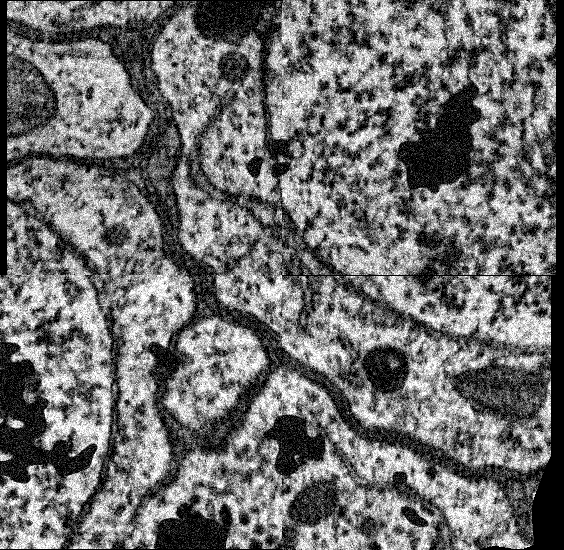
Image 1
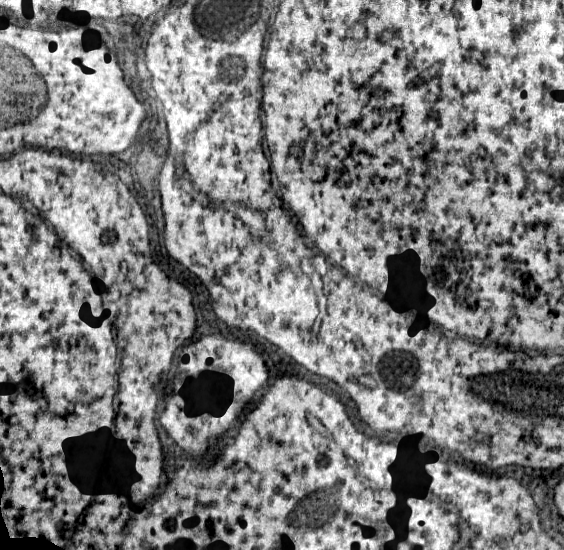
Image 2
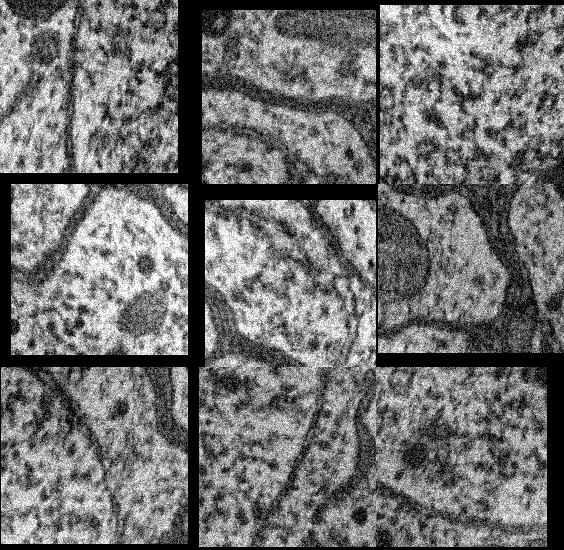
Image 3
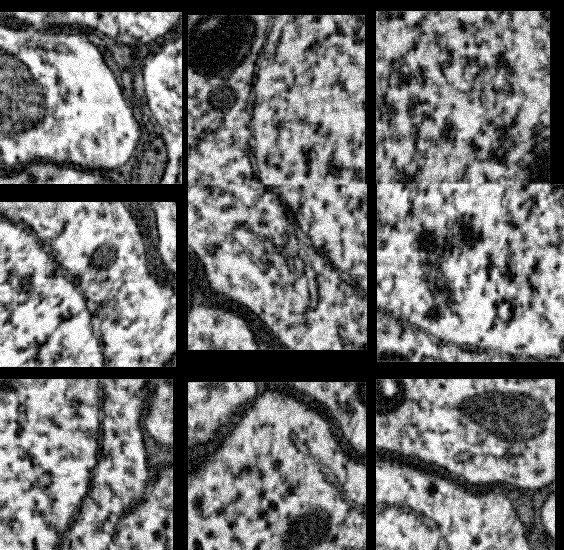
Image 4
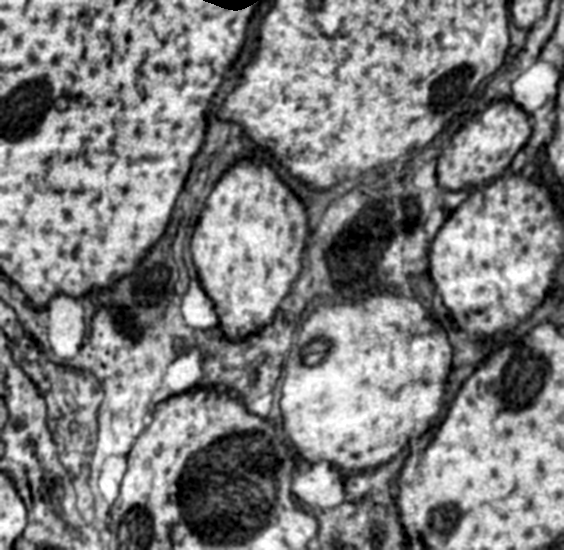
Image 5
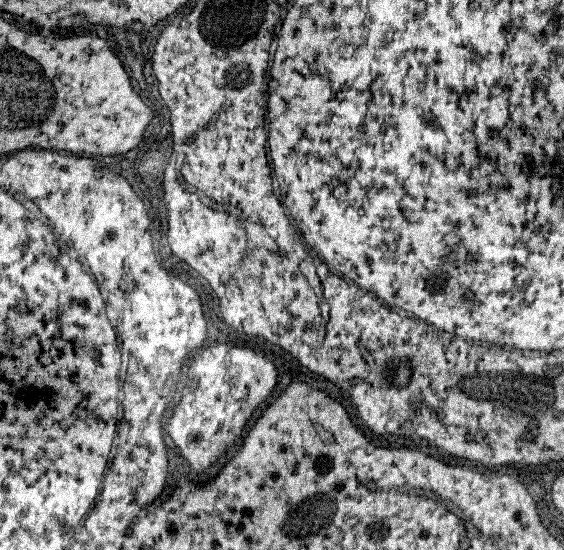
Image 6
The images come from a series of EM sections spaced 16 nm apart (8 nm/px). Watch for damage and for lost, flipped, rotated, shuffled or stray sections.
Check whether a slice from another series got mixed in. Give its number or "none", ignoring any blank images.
5

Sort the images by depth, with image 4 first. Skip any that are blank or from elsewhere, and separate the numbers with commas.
4, 1, 2, 3, 6

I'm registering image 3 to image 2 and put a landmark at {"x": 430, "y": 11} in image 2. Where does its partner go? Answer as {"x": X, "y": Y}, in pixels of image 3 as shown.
{"x": 428, "y": 12}

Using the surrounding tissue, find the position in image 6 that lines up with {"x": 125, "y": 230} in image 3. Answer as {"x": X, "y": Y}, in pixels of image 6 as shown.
{"x": 307, "y": 426}

